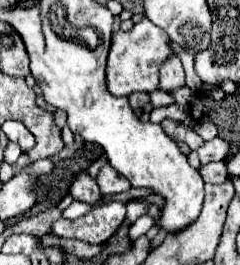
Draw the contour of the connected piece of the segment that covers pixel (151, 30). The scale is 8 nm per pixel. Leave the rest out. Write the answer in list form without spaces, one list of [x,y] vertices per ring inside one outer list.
[[[147,17],[139,21],[131,31],[117,31],[111,39],[109,59],[107,59],[107,91],[117,97],[129,97],[131,93],[145,91],[151,93],[159,89],[159,65],[163,59],[173,55],[169,49],[169,37],[163,29],[151,23]]]

